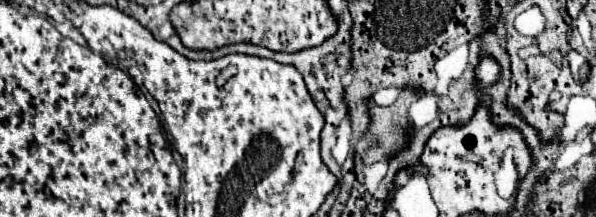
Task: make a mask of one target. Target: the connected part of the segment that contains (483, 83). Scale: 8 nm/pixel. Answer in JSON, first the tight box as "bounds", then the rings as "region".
{"bounds":[476,58,498,88],"region":[[[482,58],[478,70],[476,70],[476,78],[478,78],[478,86],[486,88],[490,84],[494,84],[498,80],[498,64],[494,62],[494,58]]]}

